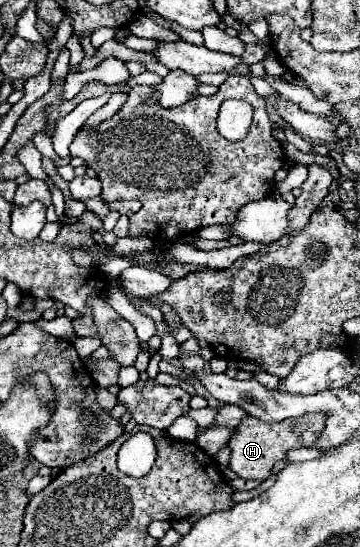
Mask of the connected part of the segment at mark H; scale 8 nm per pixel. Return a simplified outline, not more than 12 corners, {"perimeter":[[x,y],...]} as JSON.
{"perimeter":[[325,412],[265,424],[245,416],[229,468],[267,480],[287,452],[317,444]]}

